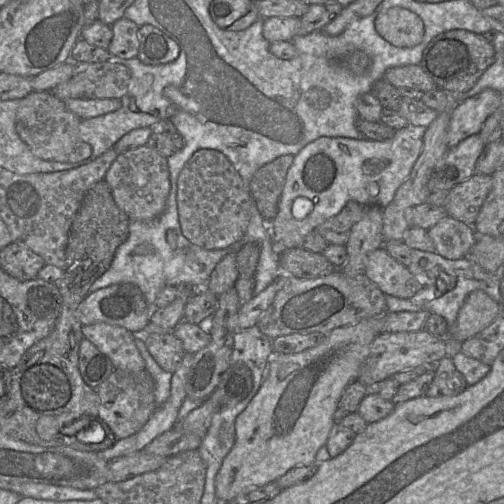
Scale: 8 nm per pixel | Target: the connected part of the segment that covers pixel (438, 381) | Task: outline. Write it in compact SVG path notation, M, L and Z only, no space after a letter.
M447 356L436 363L433 368L435 376L424 396L456 396L468 387L463 375Z

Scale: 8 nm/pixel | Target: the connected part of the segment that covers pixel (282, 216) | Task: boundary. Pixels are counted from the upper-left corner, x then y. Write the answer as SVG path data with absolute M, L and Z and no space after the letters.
M406 126L396 130L394 136L384 141L370 141L365 139L351 139L345 137L320 137L302 148L295 156L293 163L288 169L284 188L280 196L278 210L275 217L268 222L271 231L271 239L275 246L275 251L280 253L286 249L301 247L304 238L322 224L324 221L336 216L345 207L347 202L356 201L364 206L377 206L384 209L394 198L398 188L405 182L410 175L414 164L416 163L423 147L423 132L426 128Z

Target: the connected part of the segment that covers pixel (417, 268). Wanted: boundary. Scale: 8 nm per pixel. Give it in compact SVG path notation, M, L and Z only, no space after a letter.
M411 250L411 263L407 266L421 289L412 298L398 298L386 295L386 307L389 312L429 311L446 319L450 328L455 324L458 313L468 295L475 290L487 293L495 302L502 305L500 293L500 275L485 271L478 264L467 258L458 260L446 259L436 252Z

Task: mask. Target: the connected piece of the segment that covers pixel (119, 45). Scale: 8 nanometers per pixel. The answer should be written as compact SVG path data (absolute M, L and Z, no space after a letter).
M122 17L111 25L111 29L113 38L107 48L110 54L122 59L135 58L139 51L139 26Z

